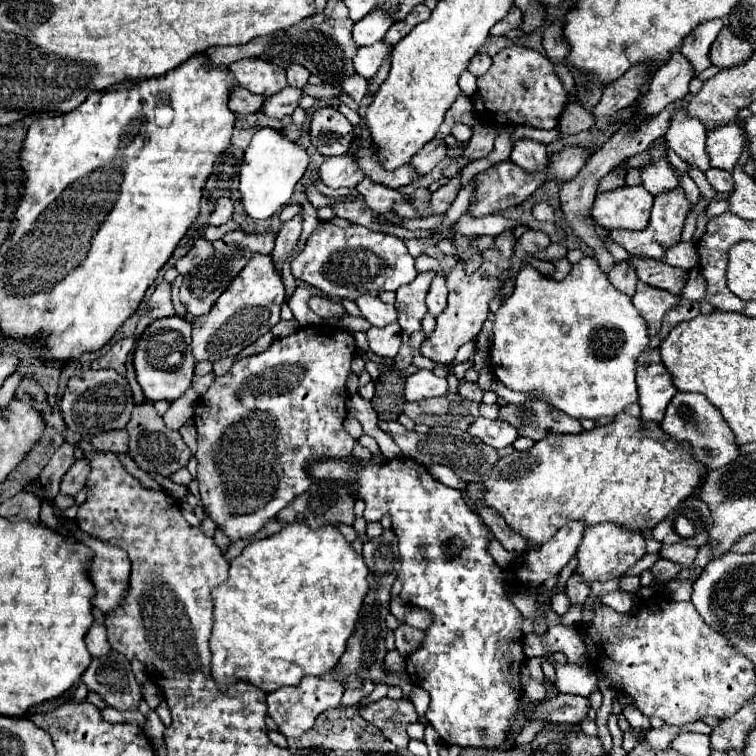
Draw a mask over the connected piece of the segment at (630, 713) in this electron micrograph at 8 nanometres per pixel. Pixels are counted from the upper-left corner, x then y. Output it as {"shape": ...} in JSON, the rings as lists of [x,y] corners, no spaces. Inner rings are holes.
{"shape":[[[630,704],[630,706],[626,706],[624,711],[622,711],[626,720],[630,722],[630,726],[634,726],[634,728],[650,728],[650,722],[648,722],[648,718],[634,706],[634,704]]]}

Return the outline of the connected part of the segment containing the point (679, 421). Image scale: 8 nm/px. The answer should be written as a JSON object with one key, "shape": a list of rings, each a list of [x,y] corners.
{"shape":[[[676,392],[676,396],[670,400],[664,420],[662,420],[662,430],[670,434],[678,442],[690,442],[692,452],[696,460],[708,466],[708,470],[716,470],[720,466],[726,466],[738,456],[738,446],[734,444],[734,434],[724,422],[722,414],[706,400],[702,394],[690,394],[690,392]]]}

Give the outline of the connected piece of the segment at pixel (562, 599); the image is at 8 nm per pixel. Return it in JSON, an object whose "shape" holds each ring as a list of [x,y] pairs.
{"shape":[[[558,592],[552,596],[552,610],[556,610],[556,614],[566,614],[568,608],[570,608],[570,600],[566,598],[564,592]]]}

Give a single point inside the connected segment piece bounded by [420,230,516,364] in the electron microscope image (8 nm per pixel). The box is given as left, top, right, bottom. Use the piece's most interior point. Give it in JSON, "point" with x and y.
{"point":[467,309]}

